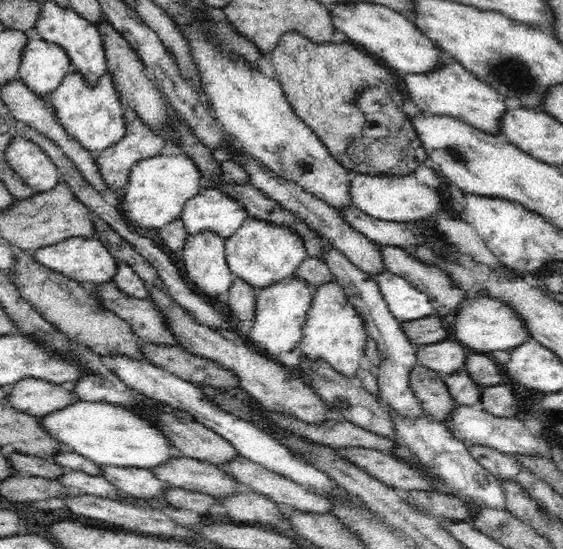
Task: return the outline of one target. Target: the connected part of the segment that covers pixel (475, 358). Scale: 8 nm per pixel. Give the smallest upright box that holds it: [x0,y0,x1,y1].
[464,352,505,387]

